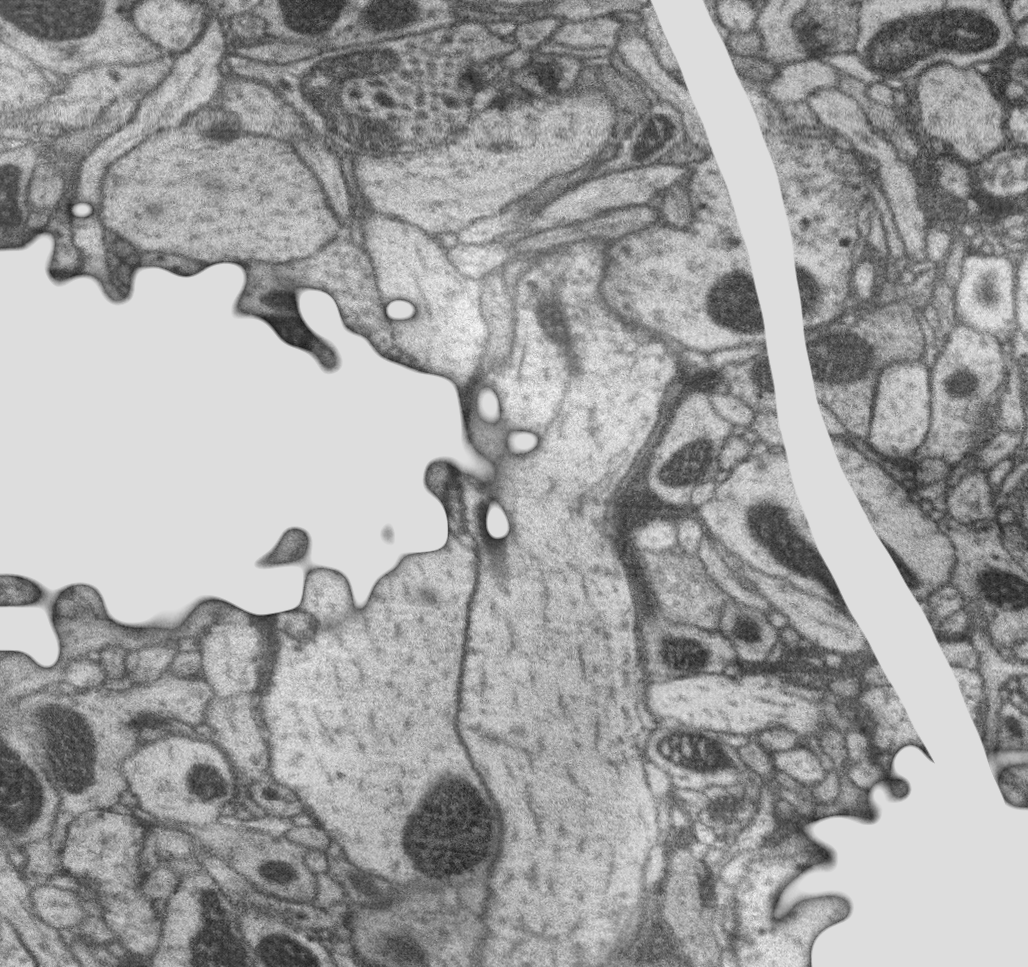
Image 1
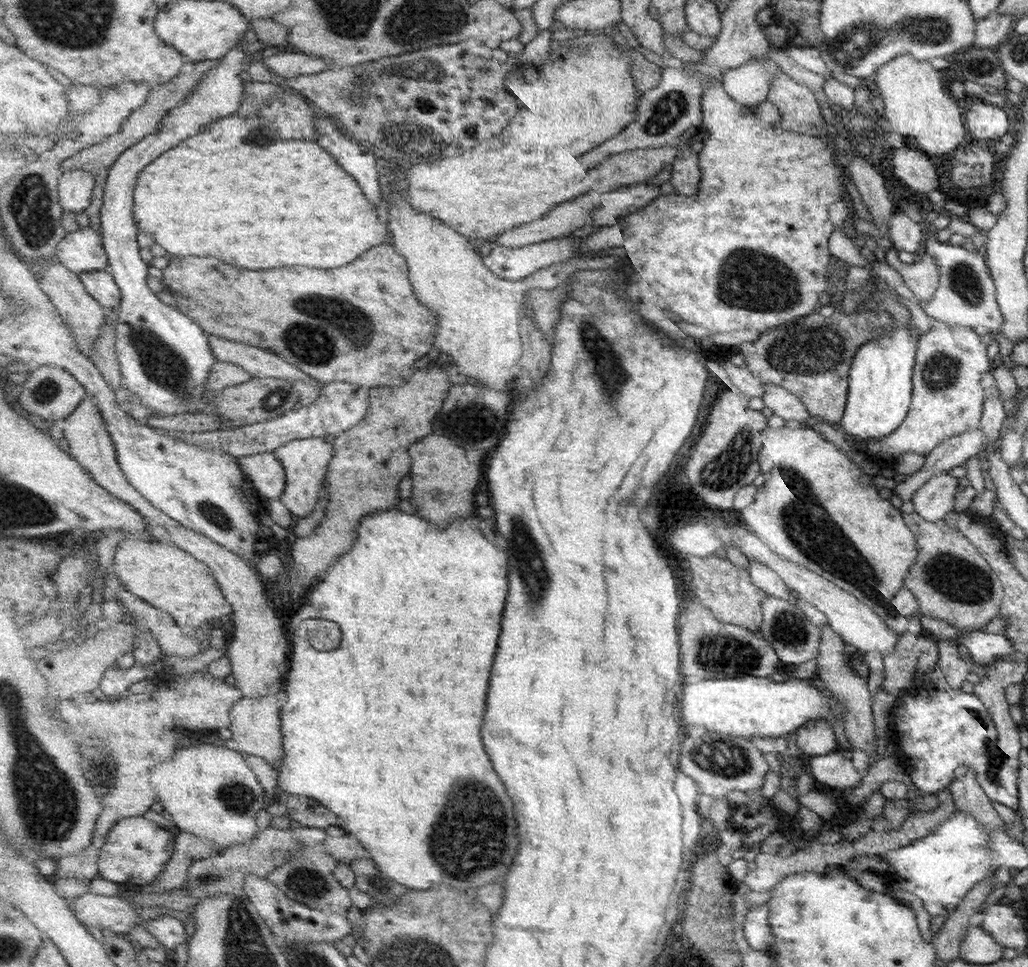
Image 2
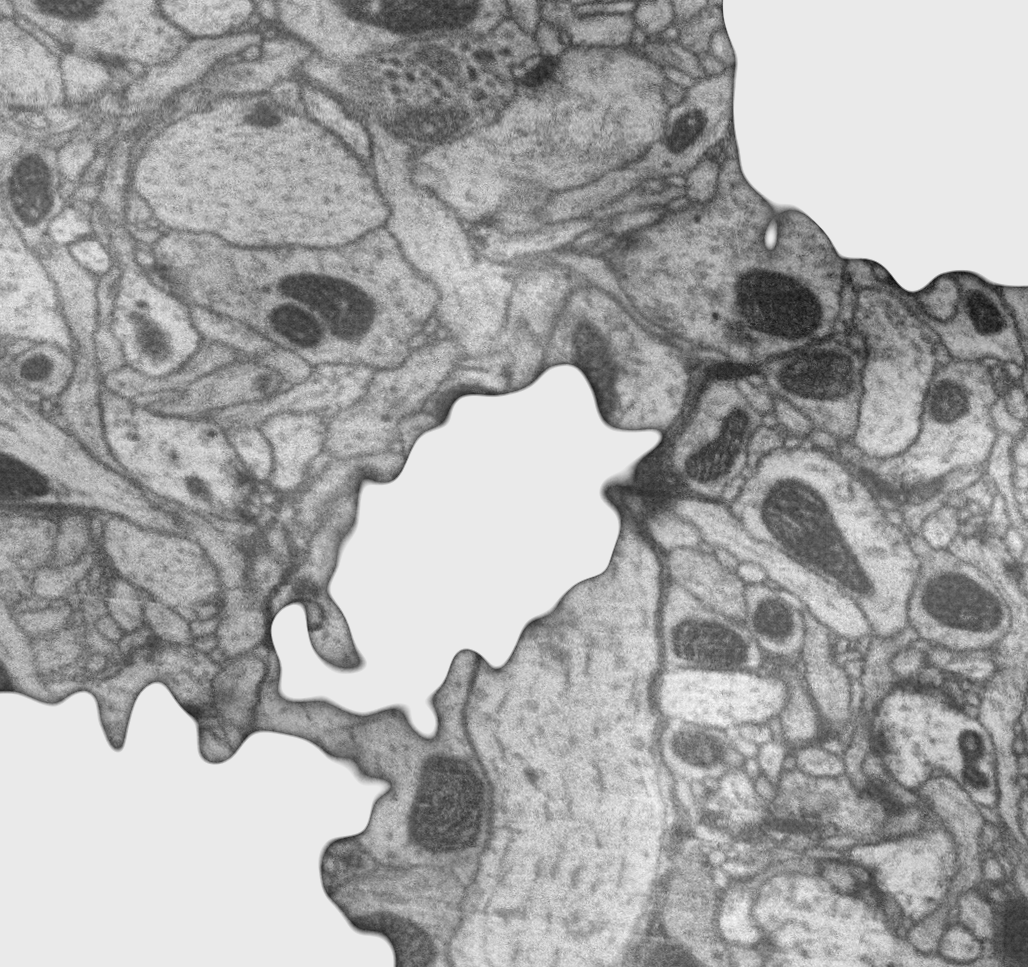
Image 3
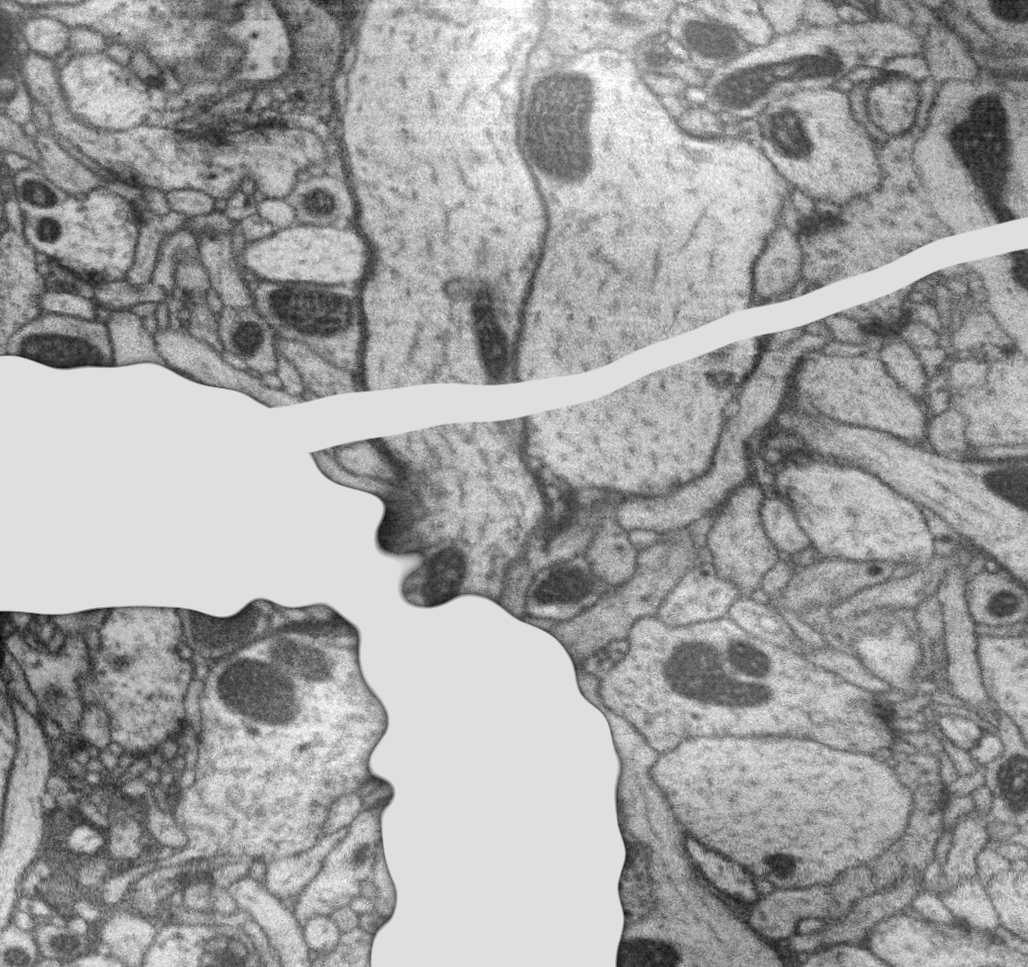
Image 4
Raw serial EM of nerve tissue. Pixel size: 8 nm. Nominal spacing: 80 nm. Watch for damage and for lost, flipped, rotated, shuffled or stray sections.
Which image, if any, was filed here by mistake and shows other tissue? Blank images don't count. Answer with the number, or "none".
none

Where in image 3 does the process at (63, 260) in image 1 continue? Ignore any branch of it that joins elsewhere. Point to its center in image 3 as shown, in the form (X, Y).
(70, 226)

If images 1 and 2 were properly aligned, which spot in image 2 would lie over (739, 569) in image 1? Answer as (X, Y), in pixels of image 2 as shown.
(785, 571)

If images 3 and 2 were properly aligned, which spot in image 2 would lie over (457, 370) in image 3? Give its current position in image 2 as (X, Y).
(465, 386)

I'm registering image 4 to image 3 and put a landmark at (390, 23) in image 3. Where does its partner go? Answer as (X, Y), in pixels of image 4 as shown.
(662, 955)

